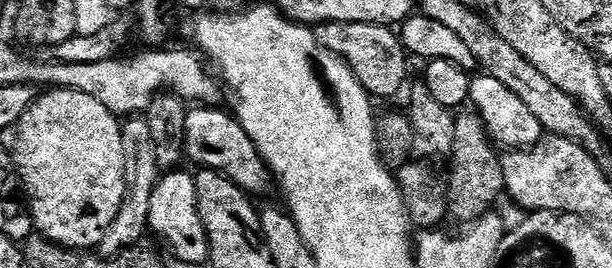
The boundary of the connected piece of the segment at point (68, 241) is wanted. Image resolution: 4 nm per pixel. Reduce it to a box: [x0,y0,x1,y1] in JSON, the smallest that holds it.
[19,88,130,250]

